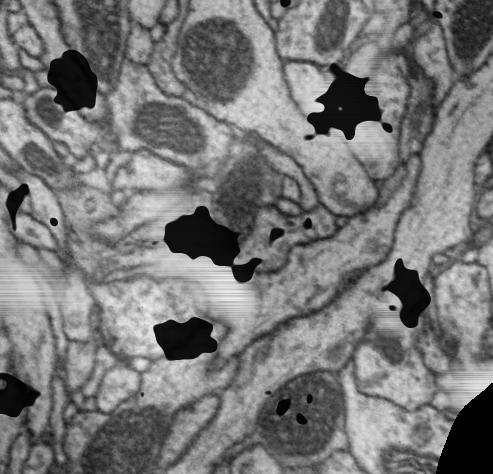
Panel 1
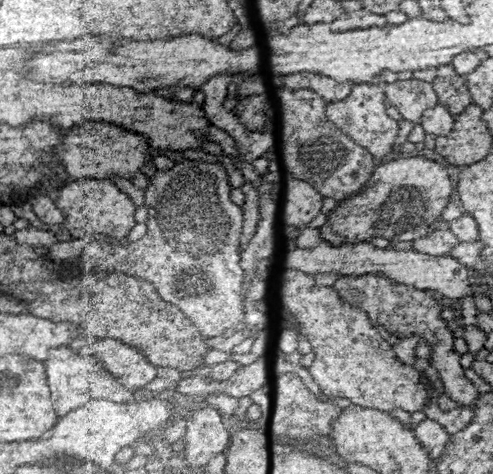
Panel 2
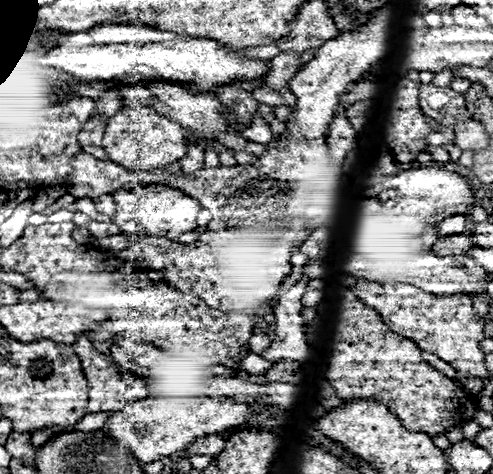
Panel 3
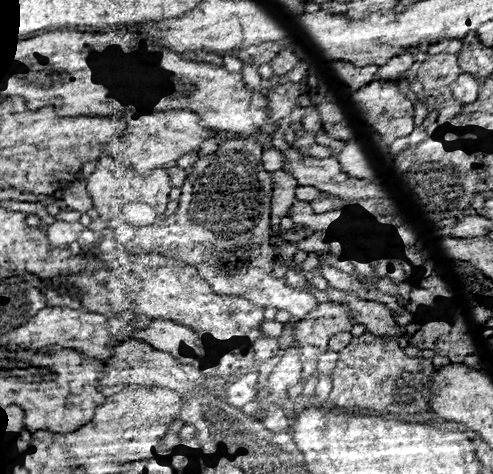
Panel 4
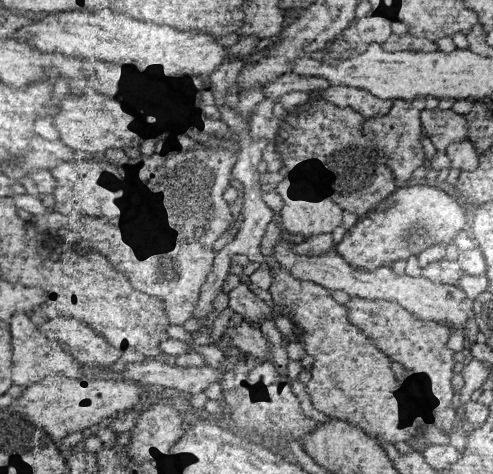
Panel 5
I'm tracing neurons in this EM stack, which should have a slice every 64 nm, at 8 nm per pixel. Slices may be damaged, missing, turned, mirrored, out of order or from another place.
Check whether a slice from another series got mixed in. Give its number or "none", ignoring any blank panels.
1

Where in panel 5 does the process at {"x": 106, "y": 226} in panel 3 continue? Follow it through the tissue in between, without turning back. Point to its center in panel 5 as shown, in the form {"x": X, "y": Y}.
{"x": 34, "y": 206}

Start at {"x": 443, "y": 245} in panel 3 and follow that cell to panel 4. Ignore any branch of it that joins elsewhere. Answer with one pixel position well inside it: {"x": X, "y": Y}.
{"x": 474, "y": 227}

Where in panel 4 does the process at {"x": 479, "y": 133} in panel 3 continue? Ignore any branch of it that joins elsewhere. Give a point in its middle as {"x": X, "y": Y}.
{"x": 463, "y": 88}

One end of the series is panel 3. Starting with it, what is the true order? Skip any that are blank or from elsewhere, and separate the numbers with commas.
3, 5, 2, 4

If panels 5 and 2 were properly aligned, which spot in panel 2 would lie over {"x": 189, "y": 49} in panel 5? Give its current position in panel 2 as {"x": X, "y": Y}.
{"x": 181, "y": 59}

